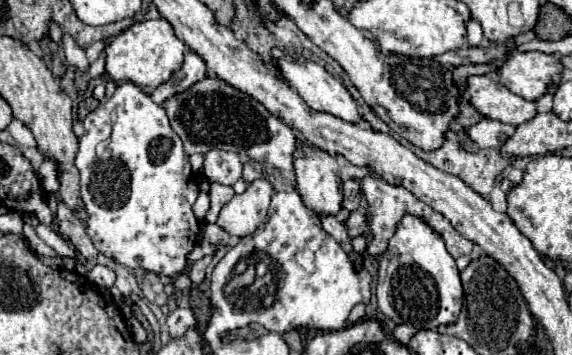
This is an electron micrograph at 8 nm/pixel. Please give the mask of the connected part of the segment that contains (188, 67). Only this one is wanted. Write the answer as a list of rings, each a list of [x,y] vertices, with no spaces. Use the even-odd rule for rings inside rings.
[[[188,50],[184,54],[184,64],[182,64],[180,72],[176,72],[176,76],[172,76],[172,80],[168,84],[162,84],[160,88],[156,88],[150,94],[150,98],[162,106],[162,104],[166,104],[166,100],[170,100],[172,96],[176,96],[180,92],[186,92],[190,86],[204,80],[206,76],[208,76],[208,72],[206,72],[204,60],[200,60],[200,56],[196,56],[194,52]]]

